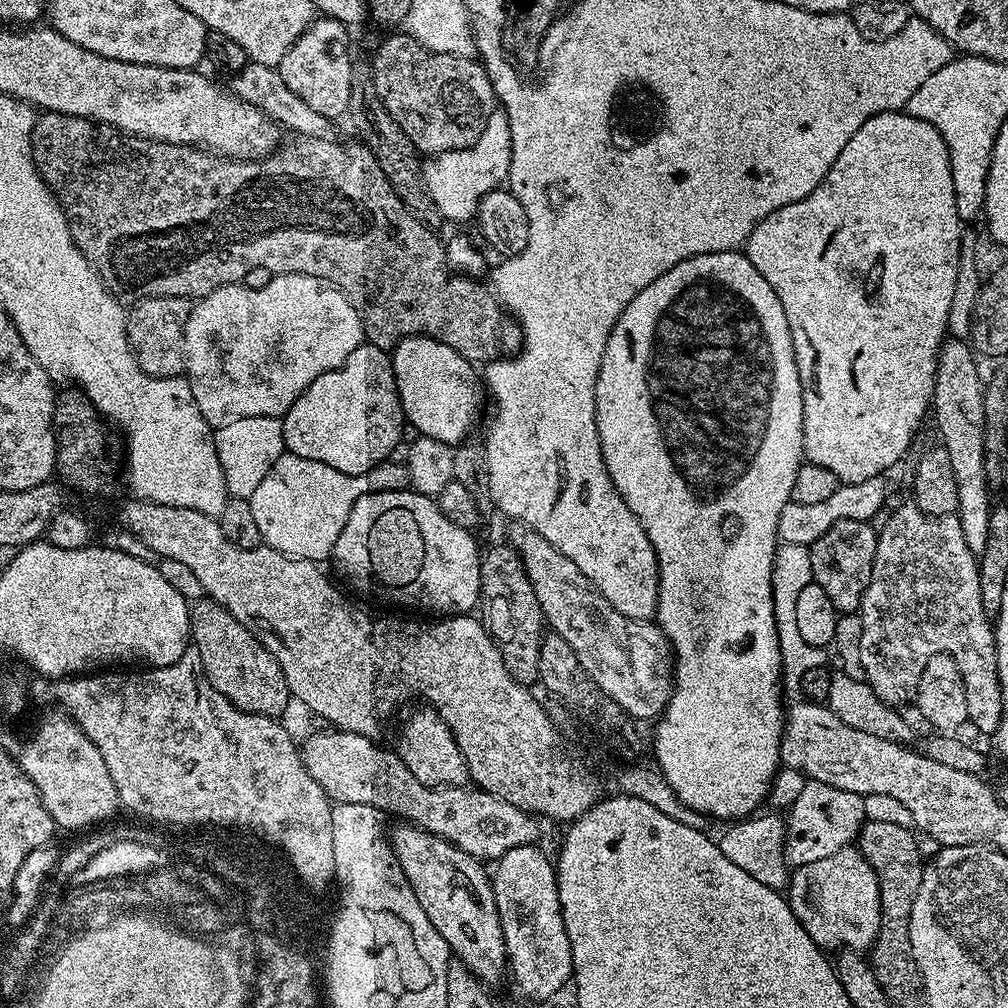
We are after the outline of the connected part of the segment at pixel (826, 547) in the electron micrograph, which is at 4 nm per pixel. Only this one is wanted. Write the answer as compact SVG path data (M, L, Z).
M843 520L834 522L822 538L818 538L809 547L812 579L815 584L822 586L834 602L837 613L859 613L862 594L866 594L866 586L870 586L870 574L874 566L876 553L877 529L866 520Z

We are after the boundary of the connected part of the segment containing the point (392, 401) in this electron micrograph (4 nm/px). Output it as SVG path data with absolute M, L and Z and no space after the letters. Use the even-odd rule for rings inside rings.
M367 342L358 345L354 350L354 354L350 354L350 358L346 358L346 362L341 368L335 368L332 372L322 373L317 380L309 386L294 402L294 406L290 406L290 410L284 413L282 417L284 425L284 446L287 451L292 452L295 456L301 456L307 460L317 460L326 466L334 466L334 470L338 470L342 474L350 474L351 476L361 476L366 474L372 468L385 463L389 459L388 456L400 444L400 435L406 429L406 421L404 412L400 409L400 395L396 389L396 379L394 378L394 370L392 369L392 357L387 351Z

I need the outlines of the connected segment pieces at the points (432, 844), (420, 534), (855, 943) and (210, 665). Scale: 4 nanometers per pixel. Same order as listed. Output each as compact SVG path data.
M411 822L397 825L390 832L392 852L414 890L414 898L418 898L418 904L426 910L426 918L430 918L438 934L442 934L451 955L465 964L485 986L505 979L508 968L506 942L495 908L492 881L489 873L484 873L485 865L433 832L417 828Z
M415 490L371 492L354 502L350 518L346 518L342 534L338 534L331 559L336 560L336 568L342 575L368 588L374 599L389 600L404 608L421 608L424 612L436 612L432 614L447 618L471 613L480 602L482 552L476 549L476 540L472 536L475 535L469 529L454 526L431 496L423 496Z
M847 846L830 857L797 867L786 885L786 899L798 922L802 922L806 934L810 934L820 948L863 953L876 943L880 929L880 887L875 870L861 854L859 847Z
M211 598L191 605L192 631L190 640L202 658L202 666L210 686L218 690L238 710L259 716L283 717L288 708L290 693L282 666L263 640L252 629L238 622L228 611Z

